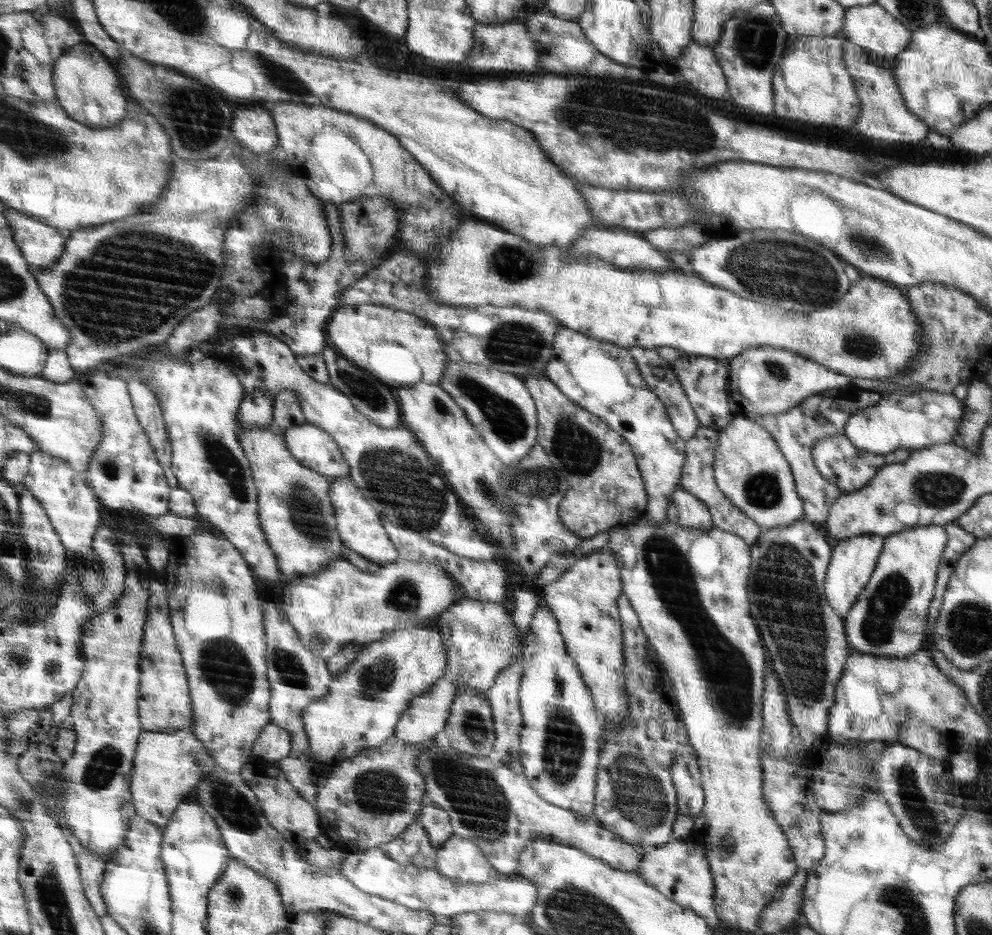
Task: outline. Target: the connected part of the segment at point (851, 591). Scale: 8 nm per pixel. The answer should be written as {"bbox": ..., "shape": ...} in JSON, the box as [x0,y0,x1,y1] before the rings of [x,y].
{"bbox":[826,535,884,616],"shape":[[[862,535],[846,540],[839,540],[832,550],[830,567],[827,569],[826,597],[828,604],[840,616],[846,616],[858,600],[860,592],[864,591],[872,572],[882,556],[884,540],[880,535]]]}

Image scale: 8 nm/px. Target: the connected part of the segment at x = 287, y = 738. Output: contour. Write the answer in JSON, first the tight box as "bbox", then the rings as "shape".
{"bbox":[254,724,292,765],"shape":[[[268,724],[256,740],[254,756],[275,765],[281,758],[287,757],[292,748],[292,735],[284,728]]]}

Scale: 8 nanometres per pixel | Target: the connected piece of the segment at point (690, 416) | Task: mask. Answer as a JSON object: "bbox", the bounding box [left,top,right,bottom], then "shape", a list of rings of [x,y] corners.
{"bbox":[629,347,701,442],"shape":[[[632,347],[629,348],[629,351],[640,370],[640,374],[642,374],[642,378],[644,378],[644,382],[646,382],[648,388],[658,396],[660,402],[664,404],[664,408],[666,408],[665,412],[670,417],[670,423],[674,426],[675,432],[678,433],[685,442],[693,438],[695,433],[699,431],[701,425],[691,406],[690,398],[687,396],[687,392],[683,388],[678,374],[674,370],[673,364],[668,362],[668,360],[664,360],[663,357],[660,357],[659,353],[652,348]]]}

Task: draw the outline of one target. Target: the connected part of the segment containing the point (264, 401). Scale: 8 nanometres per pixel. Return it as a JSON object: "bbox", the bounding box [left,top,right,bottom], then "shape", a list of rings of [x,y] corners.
{"bbox":[240,391,275,430],"shape":[[[268,391],[246,393],[240,403],[240,426],[245,430],[267,428],[274,420],[275,396]]]}

